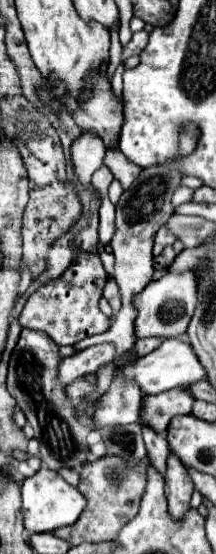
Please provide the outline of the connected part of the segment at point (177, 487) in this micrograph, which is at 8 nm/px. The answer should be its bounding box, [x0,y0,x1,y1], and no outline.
[165,454,193,520]

